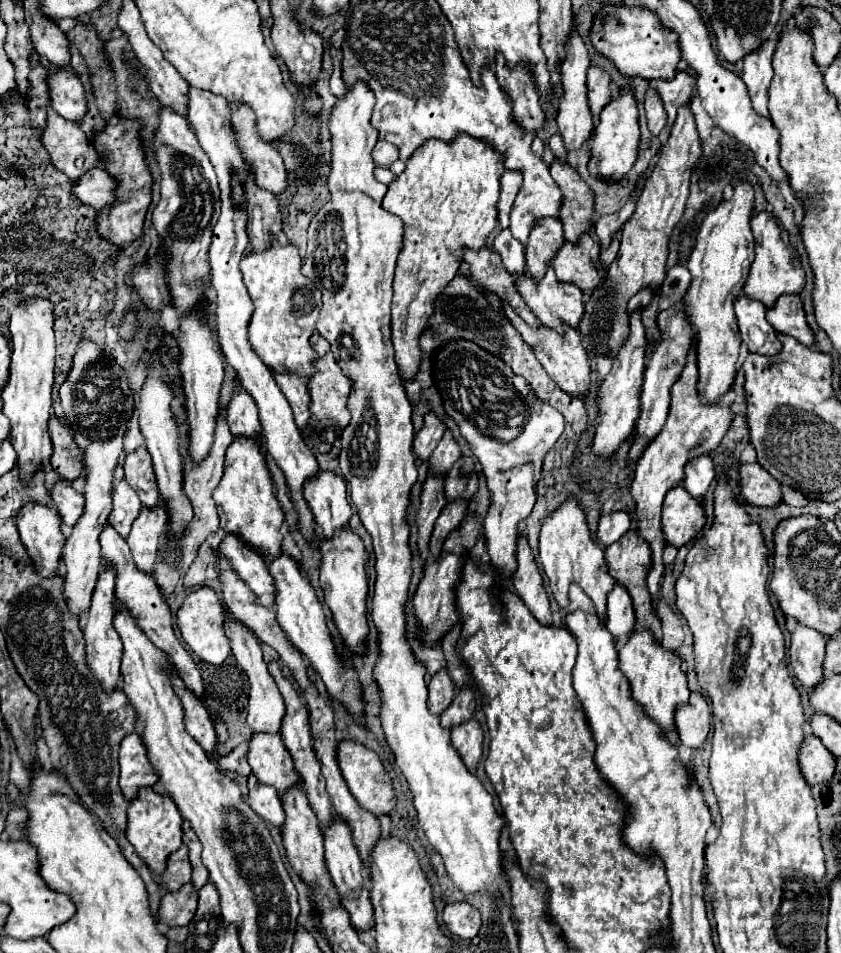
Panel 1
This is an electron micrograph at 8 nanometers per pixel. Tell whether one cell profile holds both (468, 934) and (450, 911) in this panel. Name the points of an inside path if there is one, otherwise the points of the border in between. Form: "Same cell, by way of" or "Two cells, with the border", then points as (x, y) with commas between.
Same cell, by way of (463, 932)

